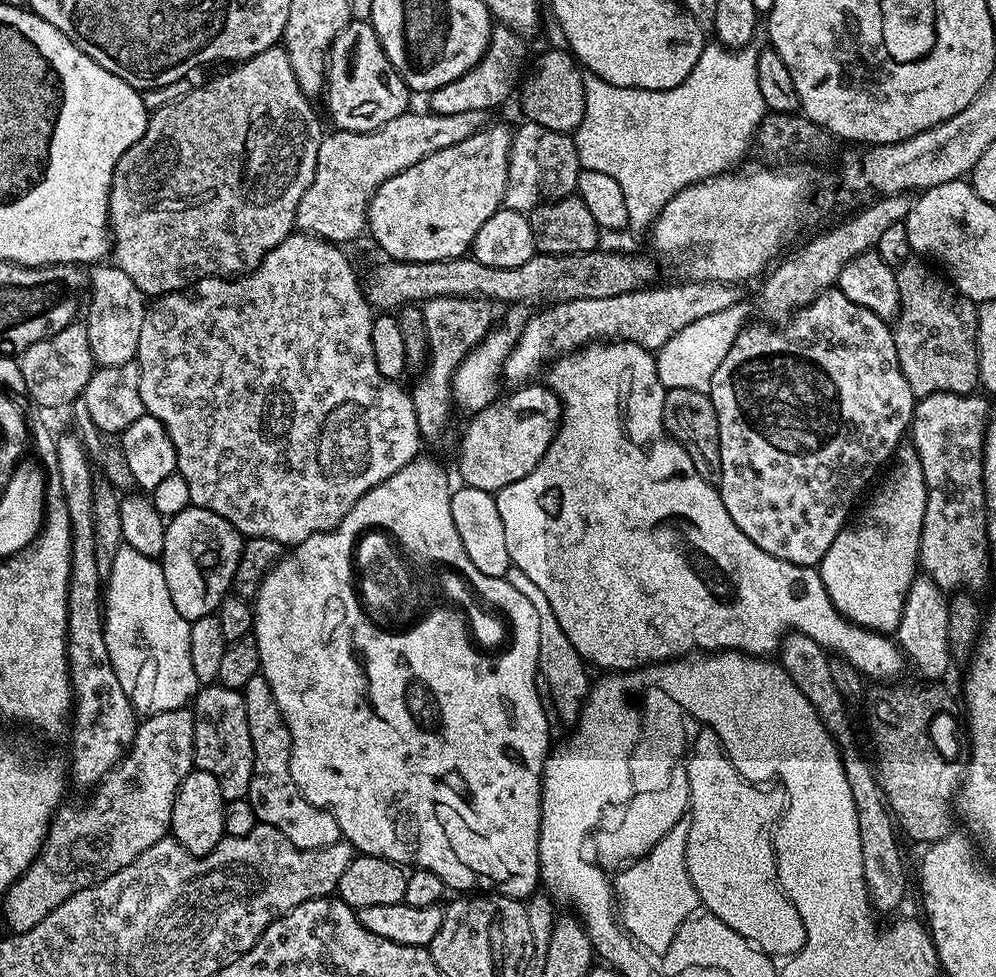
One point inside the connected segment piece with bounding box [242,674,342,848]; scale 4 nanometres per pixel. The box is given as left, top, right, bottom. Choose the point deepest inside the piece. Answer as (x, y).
(277, 802)

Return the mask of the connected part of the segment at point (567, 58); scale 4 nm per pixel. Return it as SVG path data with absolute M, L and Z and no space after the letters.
M565 49L548 50L531 61L518 92L524 118L564 135L575 133L585 117L585 84L576 58Z

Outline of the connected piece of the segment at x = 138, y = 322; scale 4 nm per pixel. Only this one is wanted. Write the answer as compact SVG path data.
M104 262L91 265L88 277L90 304L84 325L90 341L91 353L94 354L99 367L124 365L136 357L138 339L148 309L147 297L131 281L130 276L115 264Z

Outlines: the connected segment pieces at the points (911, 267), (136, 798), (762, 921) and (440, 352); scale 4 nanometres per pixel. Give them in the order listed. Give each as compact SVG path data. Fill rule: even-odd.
M910 258L896 269L900 312L892 328L898 366L910 382L913 397L949 392L973 395L980 388L976 345L978 304L962 295L951 279L939 276L931 263Z
M188 706L141 719L136 725L136 737L132 739L132 745L126 749L122 759L105 774L103 780L95 785L96 793L85 804L65 803L56 809L56 815L48 826L40 853L2 897L4 924L8 927L9 933L30 930L35 924L42 922L46 914L58 910L58 906L62 906L66 898L78 894L78 890L86 890L90 886L100 884L118 870L130 866L130 862L134 862L134 858L150 850L154 842L169 835L174 798L184 779L194 770L194 728L193 709Z
M707 726L697 731L686 757L686 767L686 818L690 822L690 834L686 838L686 870L690 874L690 882L694 882L694 890L698 890L701 905L711 915L726 922L730 930L738 930L742 938L749 940L755 948L760 948L768 956L795 956L806 942L806 926L802 926L798 910L780 888L776 864L772 861L772 848L768 848L768 828L772 828L772 816L776 816L776 808L780 808L779 792L773 791L771 795L767 795L756 792L756 788L748 788L748 784L740 784L740 780L736 780L736 772L728 768L728 759L720 756L720 748L716 748L714 730Z
M439 296L433 300L423 301L424 317L426 318L426 334L428 335L428 359L422 369L422 374L416 380L416 385L410 388L410 395L414 402L414 414L418 418L418 430L425 441L440 436L448 428L452 420L454 405L452 403L452 379L458 366L486 338L486 334L494 327L492 320L493 305L479 296Z

